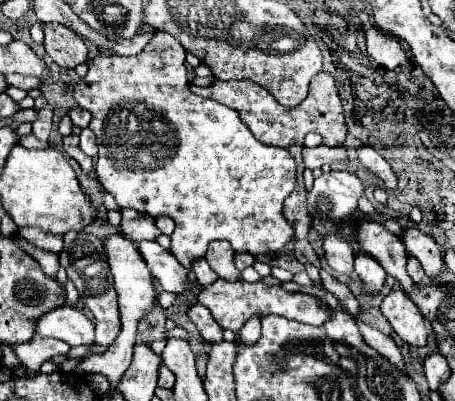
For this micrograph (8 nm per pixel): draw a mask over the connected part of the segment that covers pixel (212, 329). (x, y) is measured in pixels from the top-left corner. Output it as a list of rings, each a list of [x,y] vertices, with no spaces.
[[[197,301],[191,303],[189,309],[187,309],[187,315],[189,315],[189,319],[197,325],[199,333],[201,333],[209,343],[223,339],[223,329],[215,323],[215,319],[211,317],[211,313],[209,313],[201,303],[197,303]]]

